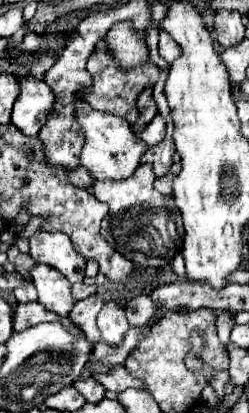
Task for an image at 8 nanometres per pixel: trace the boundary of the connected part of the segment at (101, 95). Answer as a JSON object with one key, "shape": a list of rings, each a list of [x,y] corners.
{"shape":[[[98,41],[98,49],[88,59],[88,71],[92,75],[93,86],[91,89],[83,90],[77,98],[87,102],[98,111],[108,111],[112,115],[120,115],[128,123],[134,123],[140,117],[140,111],[136,107],[136,99],[140,97],[140,93],[146,87],[152,87],[160,77],[160,69],[154,63],[142,63],[142,65],[132,67],[130,71],[116,67],[112,57],[104,51],[104,41]]]}

